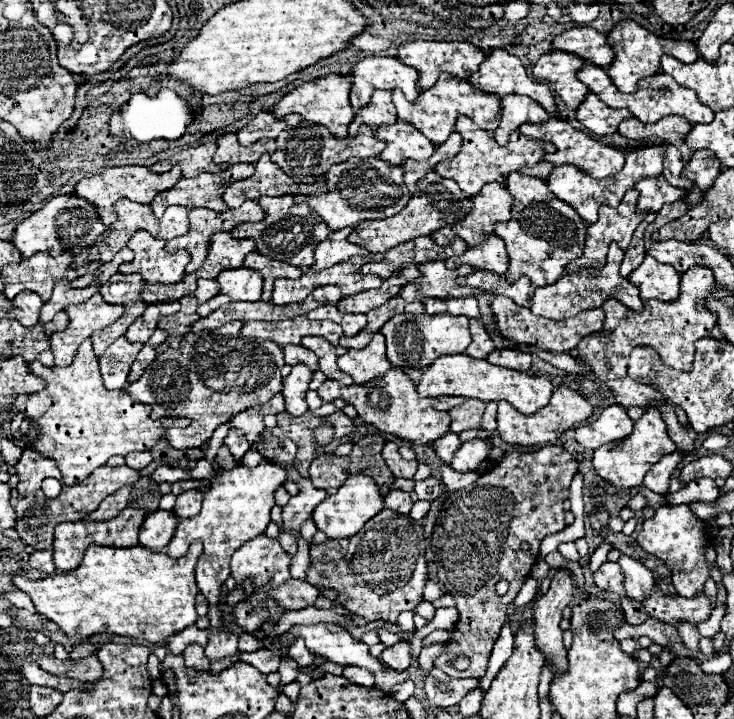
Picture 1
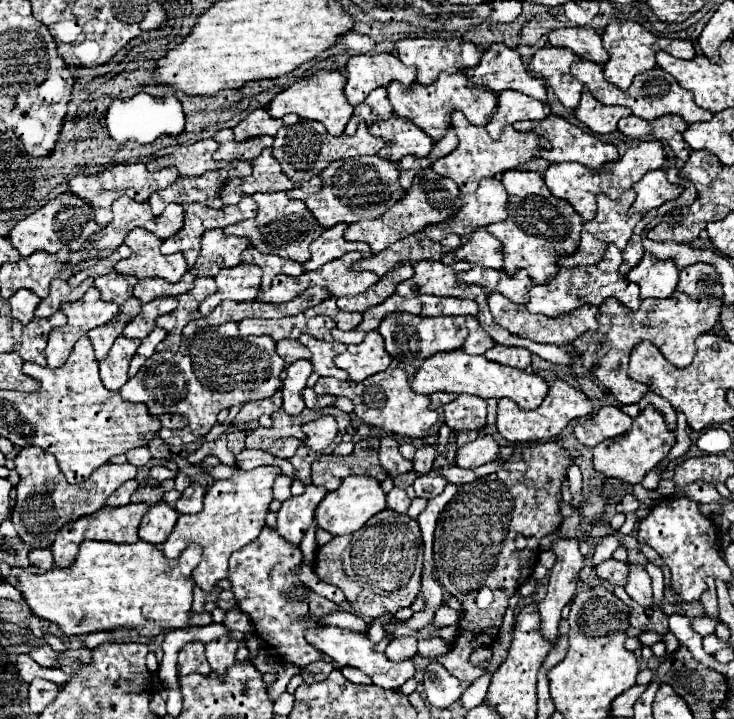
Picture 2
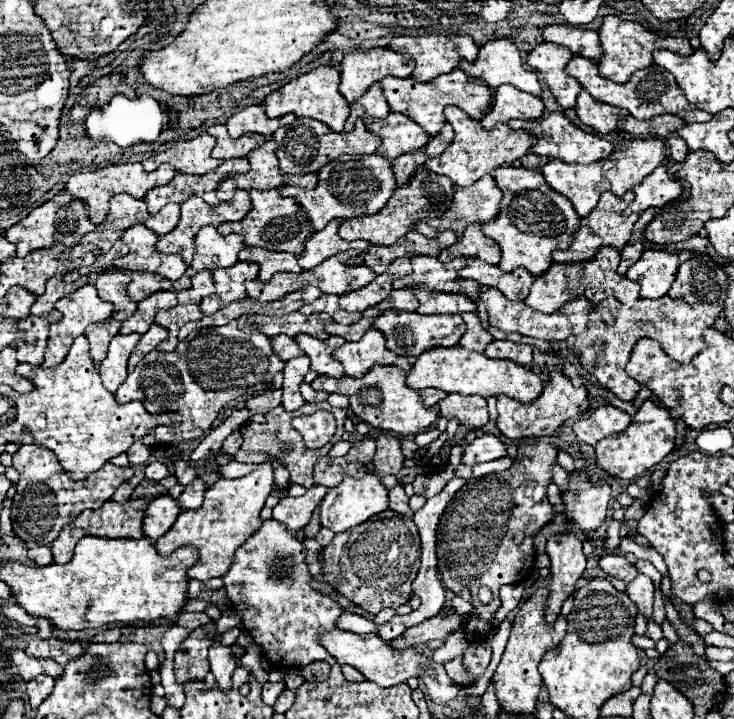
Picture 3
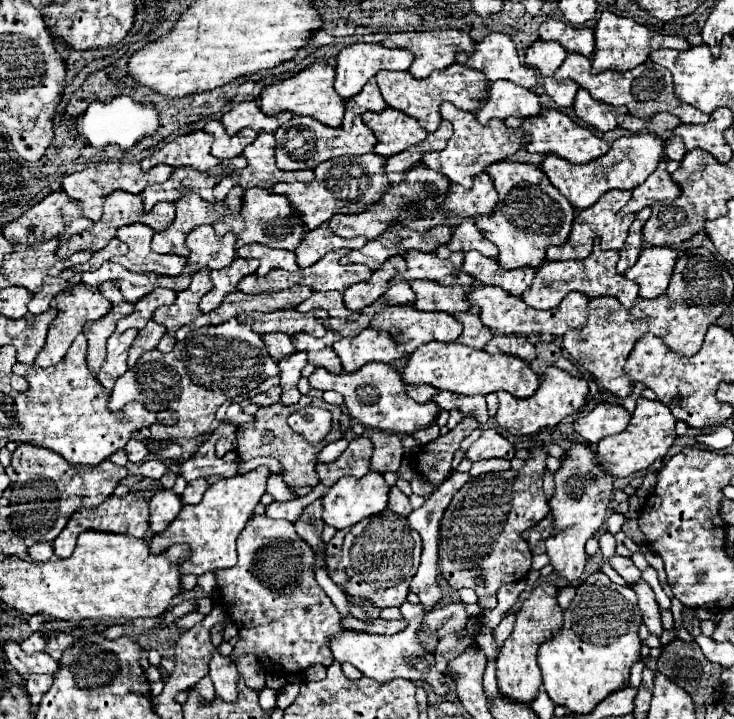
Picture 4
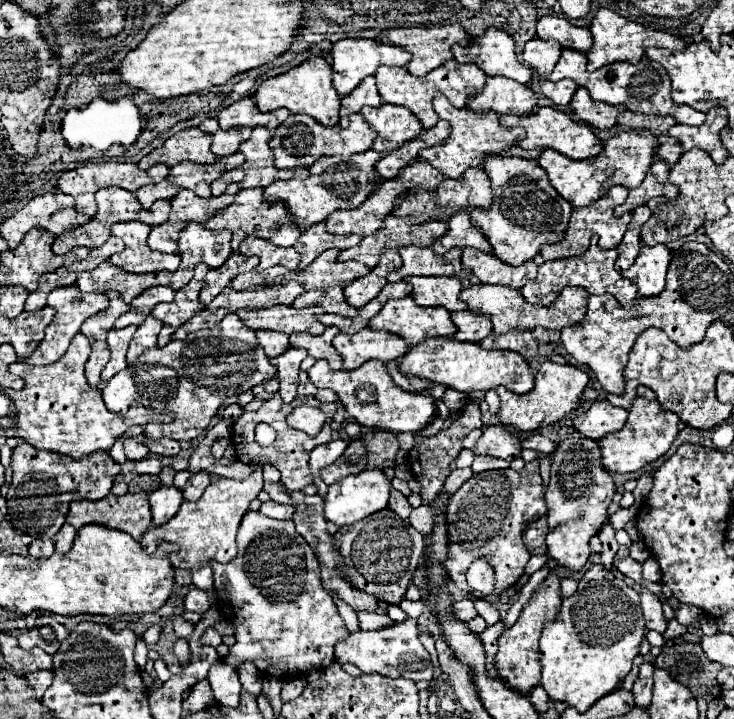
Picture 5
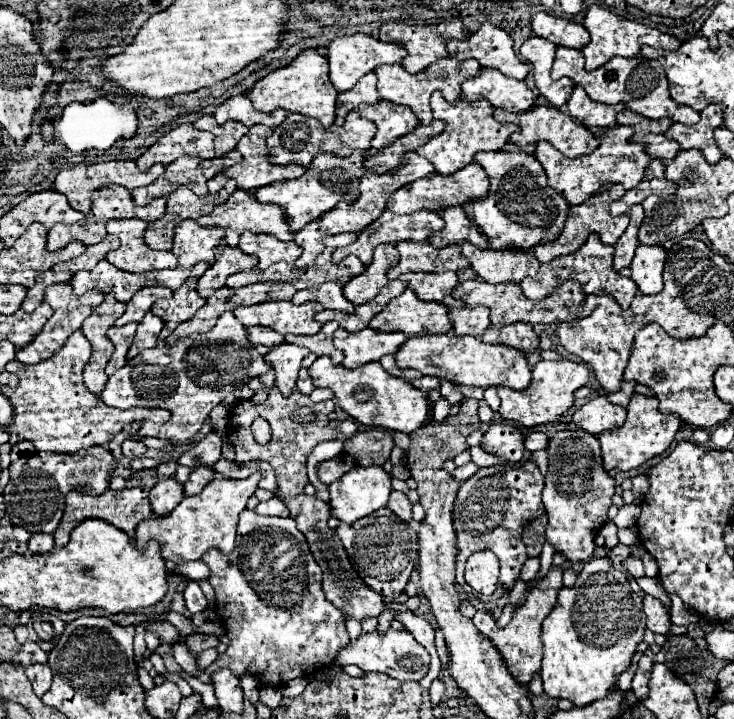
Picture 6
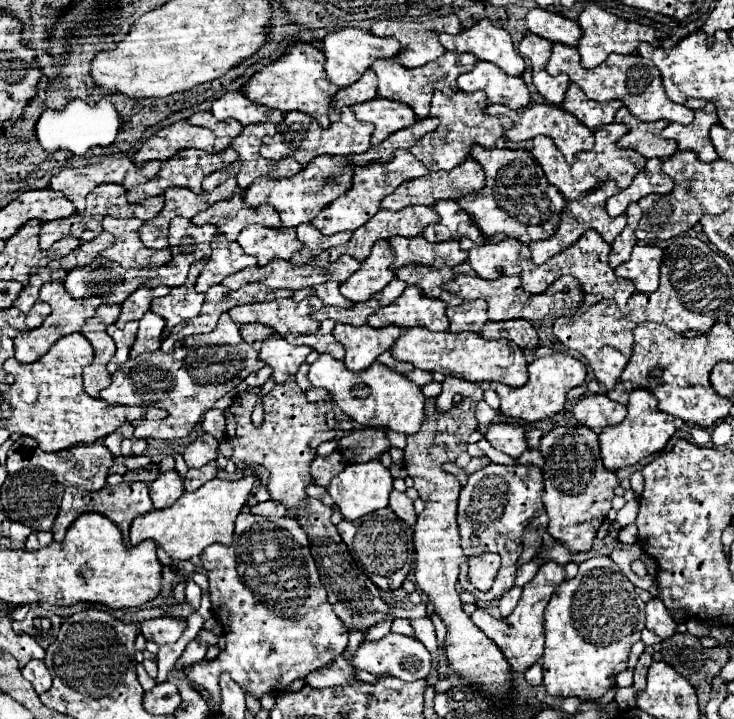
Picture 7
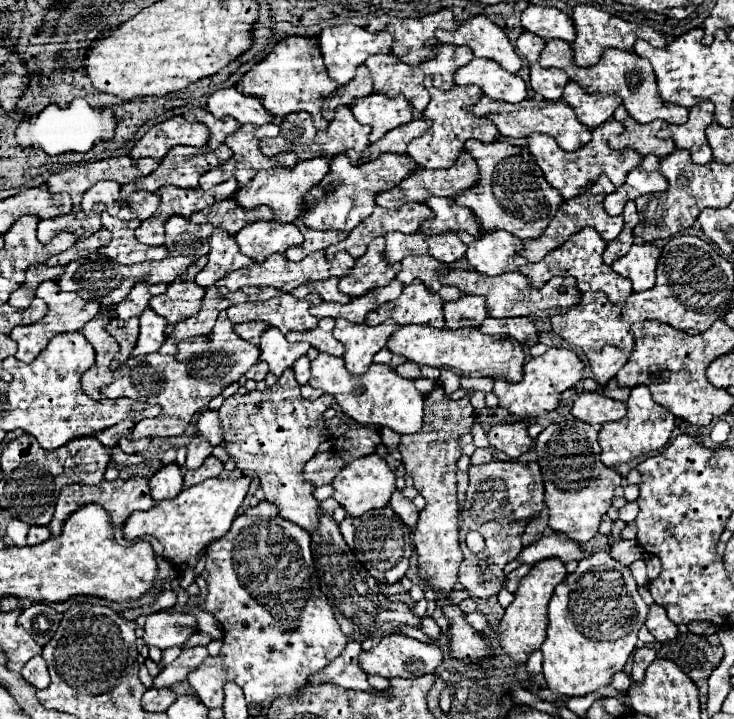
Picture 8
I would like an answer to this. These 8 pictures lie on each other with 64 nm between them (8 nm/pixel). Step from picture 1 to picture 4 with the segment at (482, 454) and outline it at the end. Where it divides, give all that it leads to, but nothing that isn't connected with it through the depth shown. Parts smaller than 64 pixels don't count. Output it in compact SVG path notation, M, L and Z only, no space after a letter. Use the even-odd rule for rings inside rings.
M494 428L482 430L482 436L466 452L466 456L472 462L484 460L484 458L506 458L506 460L512 460L514 454L516 454L514 444L508 438L504 438L500 432L496 432Z

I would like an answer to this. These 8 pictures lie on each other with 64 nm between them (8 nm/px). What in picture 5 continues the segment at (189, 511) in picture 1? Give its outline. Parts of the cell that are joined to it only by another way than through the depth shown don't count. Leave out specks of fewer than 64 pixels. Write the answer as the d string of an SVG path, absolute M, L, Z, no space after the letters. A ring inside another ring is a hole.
M204 470L192 474L190 480L186 482L184 490L182 490L184 498L186 498L186 500L198 500L210 482L212 482L212 478L210 478L210 474L204 472Z

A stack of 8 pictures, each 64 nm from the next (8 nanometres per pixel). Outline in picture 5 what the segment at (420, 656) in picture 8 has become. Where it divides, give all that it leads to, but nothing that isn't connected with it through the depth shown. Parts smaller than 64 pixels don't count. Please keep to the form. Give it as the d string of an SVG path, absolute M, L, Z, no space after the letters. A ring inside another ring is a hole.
M407 599L400 602L400 608L408 614L408 622L404 624L394 624L376 632L364 632L358 630L356 634L350 634L344 644L336 646L336 662L344 664L350 662L358 666L362 672L372 674L378 672L382 676L390 678L410 678L414 682L418 680L432 680L434 678L434 668L430 662L430 654L424 650L424 646L418 640L417 621L423 613L424 604L421 600L410 601Z

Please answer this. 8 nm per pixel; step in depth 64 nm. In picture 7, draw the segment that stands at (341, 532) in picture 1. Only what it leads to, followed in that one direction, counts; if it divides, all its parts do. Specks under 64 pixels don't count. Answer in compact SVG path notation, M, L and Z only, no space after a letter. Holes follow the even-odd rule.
M370 460L364 464L350 464L338 476L332 478L328 486L328 494L334 498L336 506L340 508L346 520L358 520L368 512L388 506L388 496L392 492L392 474L380 460Z

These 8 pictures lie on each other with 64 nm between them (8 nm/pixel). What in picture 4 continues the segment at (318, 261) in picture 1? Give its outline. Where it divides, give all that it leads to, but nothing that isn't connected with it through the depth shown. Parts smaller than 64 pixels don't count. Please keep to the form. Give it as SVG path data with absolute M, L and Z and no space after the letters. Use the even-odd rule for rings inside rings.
M324 223L322 226L318 226L316 230L306 232L304 240L298 244L298 248L294 252L298 256L298 266L306 268L306 266L312 266L314 262L318 262L330 250L338 250L338 248L354 250L354 248L362 248L364 242L368 242L368 240L360 238L360 236L340 238L340 236L330 232L328 223Z

